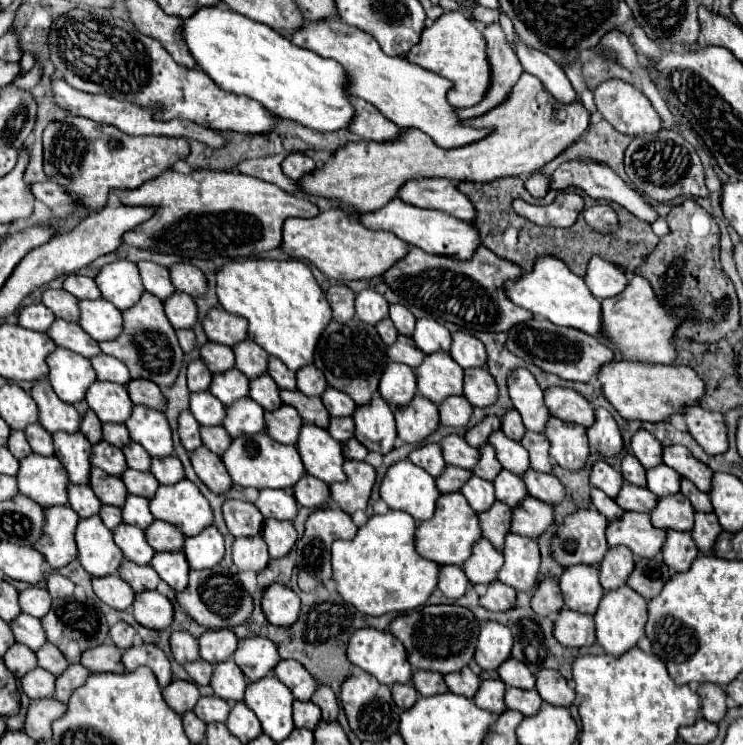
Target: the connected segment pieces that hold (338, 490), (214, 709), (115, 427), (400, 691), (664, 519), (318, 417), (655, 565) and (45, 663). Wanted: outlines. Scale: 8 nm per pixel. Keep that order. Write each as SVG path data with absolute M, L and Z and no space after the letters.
M347 460L343 464L345 474L347 474L347 482L341 484L331 484L331 498L335 502L339 502L341 510L347 514L353 514L357 510L367 510L369 498L371 498L371 490L375 486L375 478L377 472L369 462L353 462Z
M207 696L207 698L199 698L195 710L193 710L203 722L227 722L231 706L221 700L219 696Z
M103 424L103 440L117 448L125 448L125 444L131 442L131 436L125 424Z
M393 684L391 692L393 692L393 700L399 704L401 710L411 708L419 698L419 694L417 694L413 684Z
M681 494L659 498L657 508L651 512L651 522L655 528L665 530L691 530L695 520L695 510L689 500Z
M281 390L281 400L301 414L305 424L317 424L319 428L329 428L329 412L321 404L321 398L311 398L301 392Z
M661 556L655 558L641 558L635 562L635 570L629 576L627 584L639 592L643 598L651 600L653 596L657 596L661 592L661 588L669 582L671 578L671 570L669 566L661 560Z
M49 642L43 648L37 650L37 660L39 660L41 668L49 670L55 676L59 676L61 672L65 672L65 668L69 666L69 662L65 660L65 656L61 656L61 650L53 648L53 644L49 644Z

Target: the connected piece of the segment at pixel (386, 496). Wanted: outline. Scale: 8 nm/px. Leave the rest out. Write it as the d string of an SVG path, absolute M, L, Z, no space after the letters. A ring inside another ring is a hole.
M409 460L393 464L381 482L381 498L389 508L403 510L417 522L433 518L439 496L435 478Z

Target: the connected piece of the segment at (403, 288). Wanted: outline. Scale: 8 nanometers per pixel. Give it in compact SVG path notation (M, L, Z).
M479 246L469 260L457 260L453 256L435 256L419 248L409 248L405 258L395 262L381 274L383 282L407 304L427 310L437 320L453 322L467 330L505 332L511 324L533 318L531 312L515 306L503 292L505 280L521 276L521 268L509 260L495 256L485 246Z

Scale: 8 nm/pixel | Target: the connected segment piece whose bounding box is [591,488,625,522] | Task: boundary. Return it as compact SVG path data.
M593 488L593 490L591 490L591 498L593 498L593 506L595 506L609 522L619 520L619 518L625 514L625 510L623 510L613 498L609 498L605 492L601 492L599 488Z

